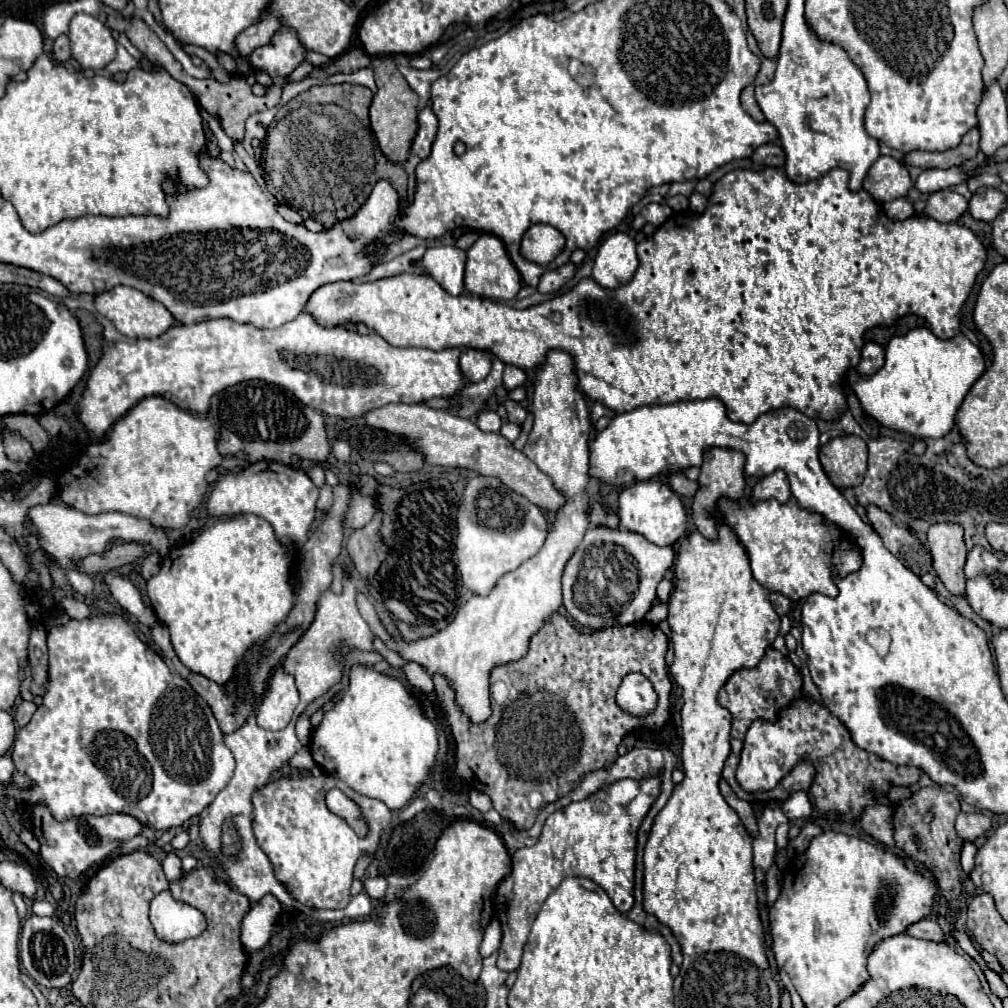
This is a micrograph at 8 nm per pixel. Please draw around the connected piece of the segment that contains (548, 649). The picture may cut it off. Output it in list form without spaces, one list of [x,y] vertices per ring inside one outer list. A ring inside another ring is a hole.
[[[555,613],[531,637],[529,651],[521,661],[491,671],[491,681],[507,683],[511,695],[507,707],[493,701],[493,715],[485,723],[471,723],[455,703],[455,689],[435,673],[435,691],[449,715],[455,739],[453,777],[489,795],[497,813],[519,831],[531,829],[537,817],[537,809],[531,809],[527,801],[531,791],[539,791],[545,803],[555,801],[577,787],[587,773],[609,767],[617,759],[621,739],[631,729],[657,729],[669,719],[671,681],[665,653],[667,637],[655,625],[617,625],[581,633],[567,617]],[[633,671],[643,673],[659,695],[655,711],[641,719],[615,703],[623,677]],[[517,703],[525,703],[525,711],[523,705],[517,709]],[[507,711],[513,711],[511,717],[505,715]],[[531,715],[543,715],[543,719],[533,721]]]

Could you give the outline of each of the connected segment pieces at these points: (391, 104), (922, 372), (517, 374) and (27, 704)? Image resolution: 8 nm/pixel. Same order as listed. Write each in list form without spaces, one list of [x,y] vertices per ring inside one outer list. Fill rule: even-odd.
[[[349,49],[341,57],[335,59],[335,73],[353,73],[357,69],[371,67],[375,71],[377,81],[377,93],[371,103],[371,129],[377,137],[379,149],[391,163],[405,163],[411,155],[411,143],[419,129],[417,125],[417,95],[405,81],[405,77],[397,71],[391,57],[383,55],[367,55],[363,49]]]
[[[929,327],[911,329],[907,335],[893,337],[885,349],[885,365],[871,377],[849,371],[847,381],[859,397],[863,409],[881,425],[919,435],[945,437],[953,425],[955,415],[971,389],[983,375],[985,359],[977,345],[967,335],[959,333],[953,339],[939,339]]]
[[[505,365],[505,371],[503,371],[503,385],[507,391],[519,387],[525,383],[525,371],[521,371],[519,367],[515,365]]]
[[[21,701],[21,705],[19,705],[17,711],[15,711],[15,719],[17,719],[17,723],[19,723],[21,727],[27,725],[29,719],[31,719],[31,715],[35,713],[35,709],[37,709],[37,705],[35,705],[33,701]]]

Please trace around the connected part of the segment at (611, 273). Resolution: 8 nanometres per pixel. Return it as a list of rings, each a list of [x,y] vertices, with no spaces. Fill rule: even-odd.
[[[611,233],[599,247],[593,265],[593,279],[609,289],[627,283],[639,267],[635,241],[627,233]]]

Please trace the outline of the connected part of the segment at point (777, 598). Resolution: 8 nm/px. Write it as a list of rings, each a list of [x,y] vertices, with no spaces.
[[[771,593],[771,603],[779,615],[787,615],[791,611],[791,605],[793,605],[793,601],[787,599],[783,593]]]

